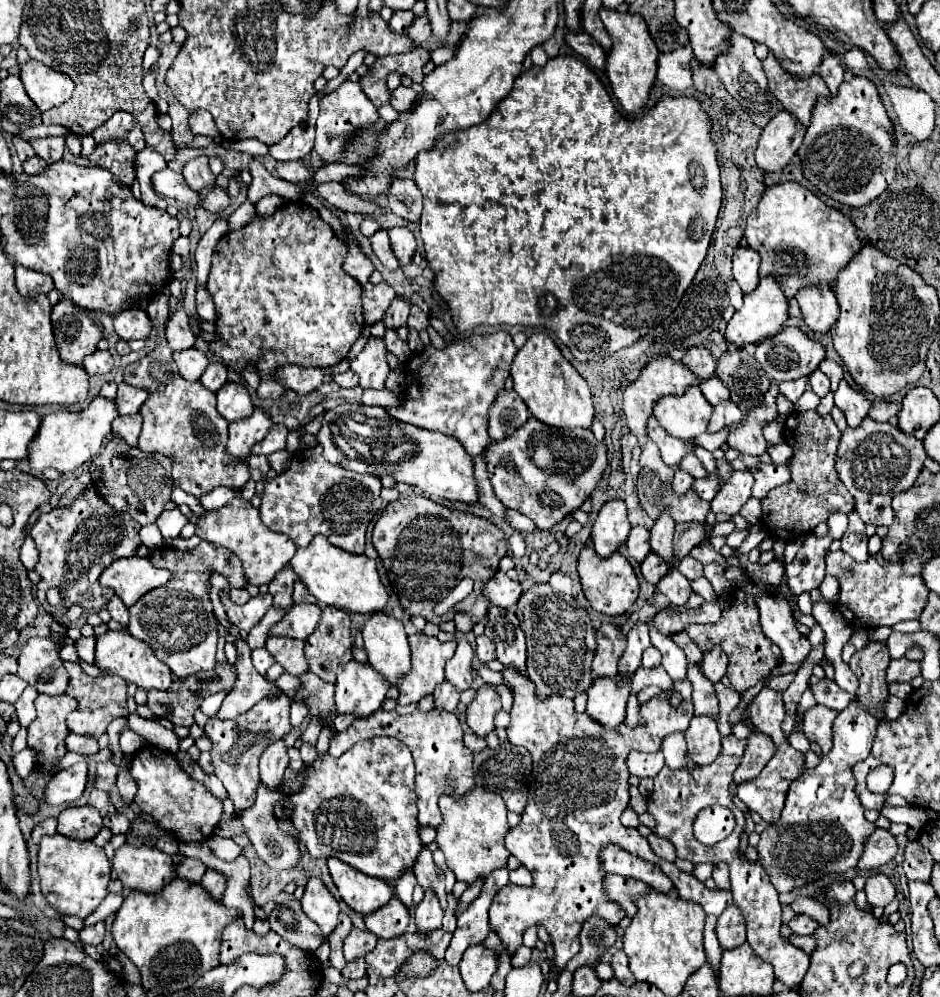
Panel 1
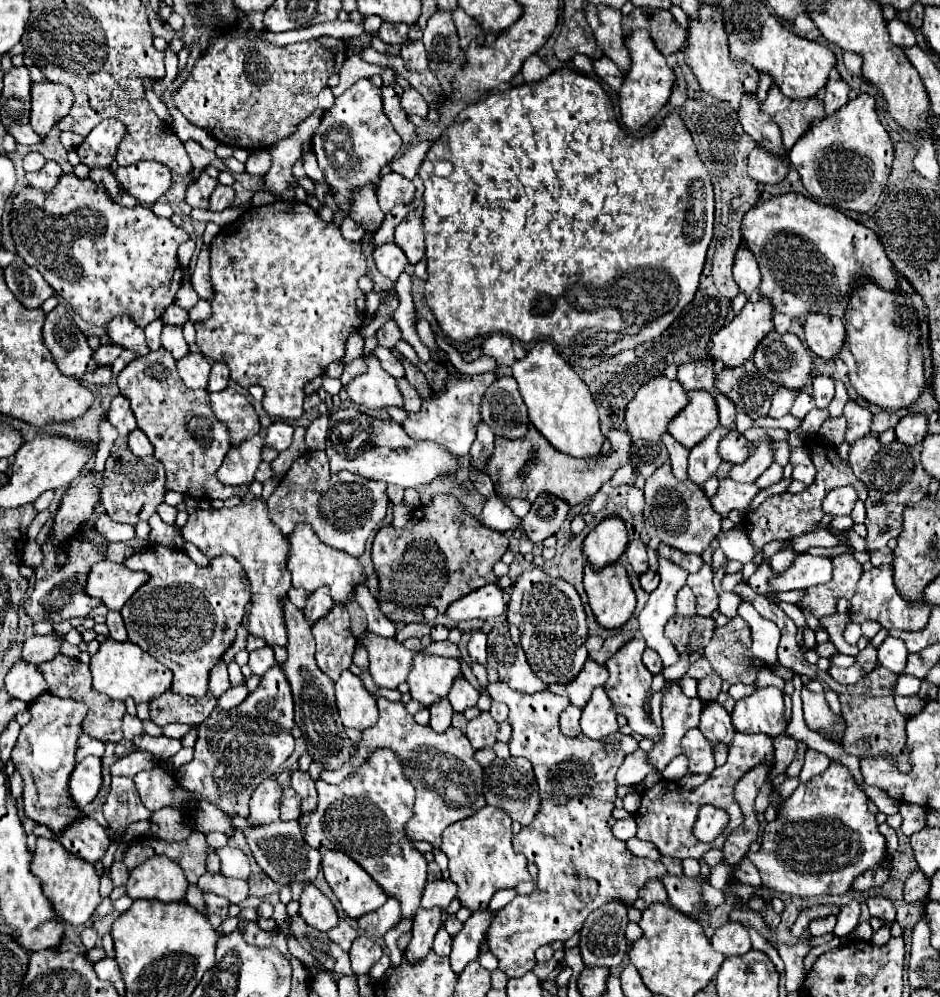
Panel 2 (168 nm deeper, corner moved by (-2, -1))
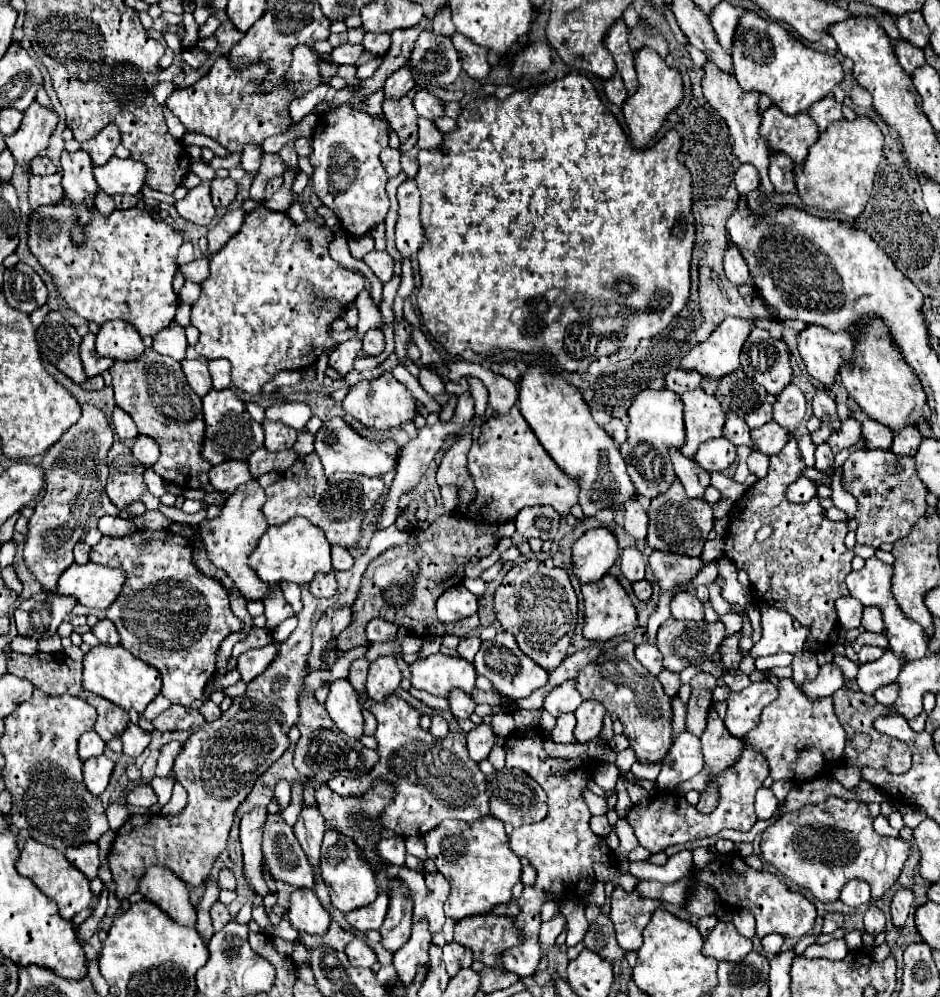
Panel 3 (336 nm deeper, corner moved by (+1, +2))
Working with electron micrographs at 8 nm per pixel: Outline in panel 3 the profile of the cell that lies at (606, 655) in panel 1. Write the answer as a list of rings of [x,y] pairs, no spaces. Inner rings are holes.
[[[568,680],[568,682],[562,682],[560,686],[552,688],[552,692],[546,694],[546,698],[544,698],[544,708],[546,708],[554,718],[558,718],[560,714],[574,712],[582,702],[584,702],[584,700],[582,700],[580,692],[576,690],[576,680]]]

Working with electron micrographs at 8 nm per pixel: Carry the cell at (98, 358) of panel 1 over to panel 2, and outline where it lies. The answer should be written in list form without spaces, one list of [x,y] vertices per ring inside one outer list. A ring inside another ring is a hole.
[[[97,367],[93,373],[87,373],[87,385],[107,385],[111,381],[111,367]]]

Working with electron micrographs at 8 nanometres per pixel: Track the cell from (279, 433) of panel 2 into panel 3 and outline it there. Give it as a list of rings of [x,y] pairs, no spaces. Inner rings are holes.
[[[264,420],[262,428],[264,428],[264,436],[266,436],[264,446],[270,452],[288,450],[296,442],[296,430],[286,426],[286,424],[282,424],[282,422],[268,422],[268,420]]]

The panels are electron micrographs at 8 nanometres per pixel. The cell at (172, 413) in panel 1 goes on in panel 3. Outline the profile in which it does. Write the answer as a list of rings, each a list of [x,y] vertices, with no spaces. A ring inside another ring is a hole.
[[[146,348],[138,360],[114,360],[110,374],[116,404],[132,416],[140,434],[150,436],[160,446],[160,458],[152,470],[182,490],[198,490],[208,484],[212,464],[202,456],[206,436],[202,400],[188,388],[180,362]]]

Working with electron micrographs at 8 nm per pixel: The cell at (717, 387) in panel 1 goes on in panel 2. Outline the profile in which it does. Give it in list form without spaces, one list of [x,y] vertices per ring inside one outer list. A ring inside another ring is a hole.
[[[723,393],[715,395],[717,405],[719,405],[719,417],[721,417],[721,425],[729,431],[735,431],[735,405],[731,403],[731,399],[727,399]]]

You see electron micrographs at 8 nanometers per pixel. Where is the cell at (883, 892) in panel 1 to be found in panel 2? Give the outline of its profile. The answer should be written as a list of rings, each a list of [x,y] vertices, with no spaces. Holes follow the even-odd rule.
[[[871,897],[871,899],[867,899],[867,905],[869,905],[871,917],[881,919],[885,925],[895,921],[895,907],[893,907],[893,903],[889,899],[885,899],[885,897]]]

